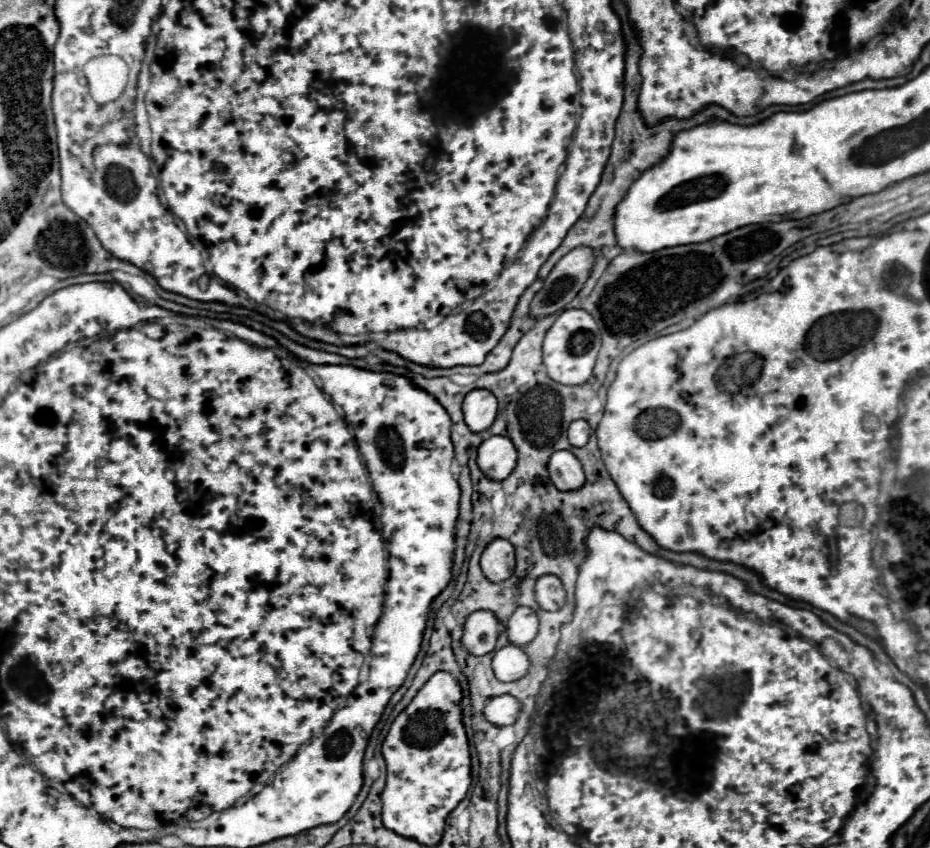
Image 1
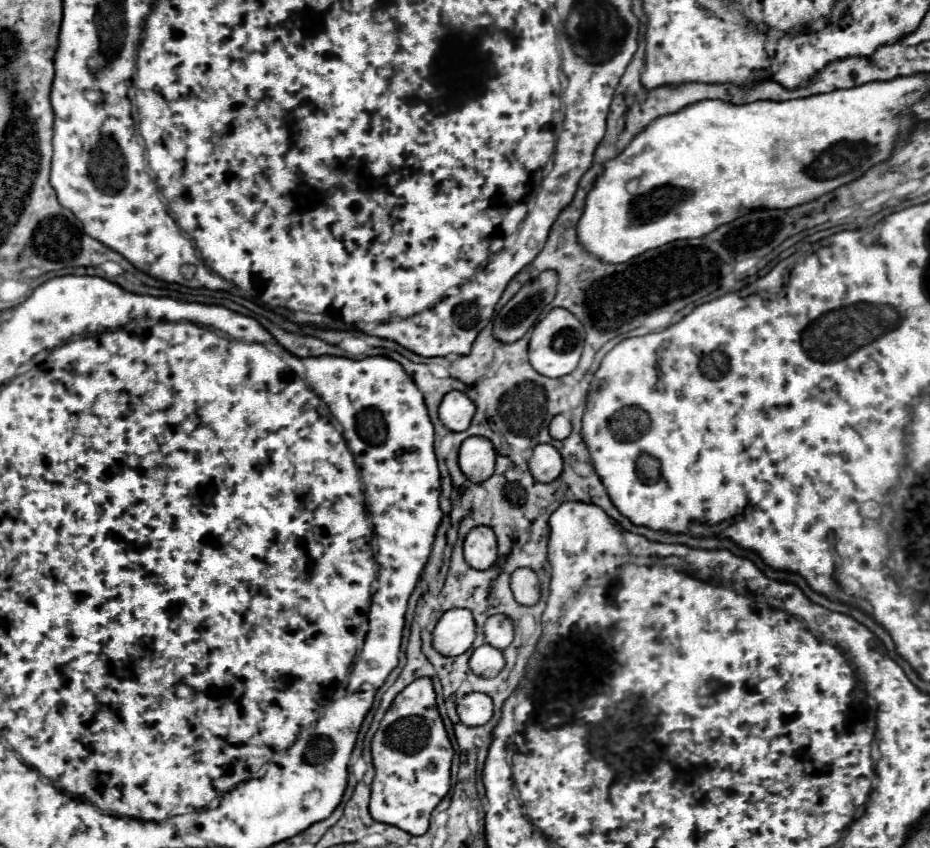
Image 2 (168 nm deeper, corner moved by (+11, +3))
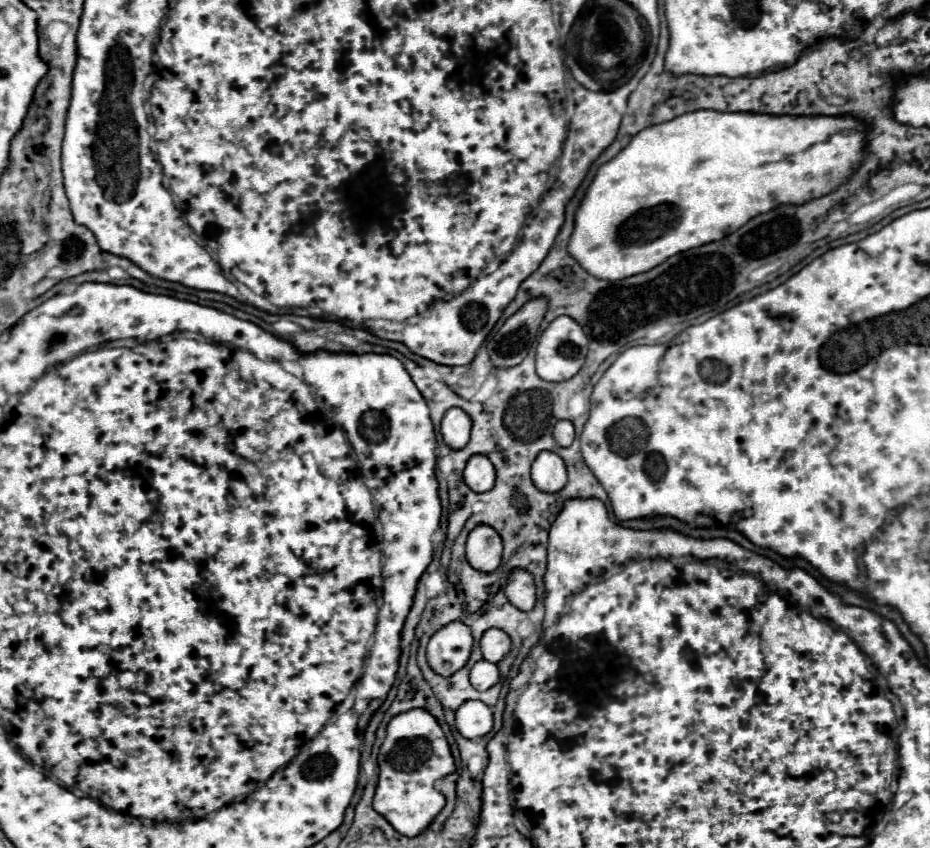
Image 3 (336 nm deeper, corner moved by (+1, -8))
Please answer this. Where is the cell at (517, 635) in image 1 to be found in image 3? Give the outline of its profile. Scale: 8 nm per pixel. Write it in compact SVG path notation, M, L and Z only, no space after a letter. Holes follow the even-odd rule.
M490 628L484 632L480 640L480 648L482 648L482 658L496 664L510 652L510 638L506 632L498 628Z

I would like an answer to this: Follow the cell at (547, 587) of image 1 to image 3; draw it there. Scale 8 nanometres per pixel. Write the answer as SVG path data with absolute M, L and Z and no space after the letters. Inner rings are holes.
M514 568L510 574L510 580L506 584L506 598L510 604L514 604L518 610L532 610L536 602L536 588L534 588L534 578L530 572Z

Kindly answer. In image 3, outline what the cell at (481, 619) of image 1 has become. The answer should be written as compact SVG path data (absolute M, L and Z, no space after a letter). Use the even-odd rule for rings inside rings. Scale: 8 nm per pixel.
M450 622L432 634L426 646L426 658L430 668L440 676L450 676L458 672L472 650L472 634L470 628L462 622Z

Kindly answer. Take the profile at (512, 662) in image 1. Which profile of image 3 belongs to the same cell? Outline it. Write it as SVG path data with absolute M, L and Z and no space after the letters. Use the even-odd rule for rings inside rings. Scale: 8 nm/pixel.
M480 660L470 670L470 684L476 690L488 690L498 682L498 666L486 660Z

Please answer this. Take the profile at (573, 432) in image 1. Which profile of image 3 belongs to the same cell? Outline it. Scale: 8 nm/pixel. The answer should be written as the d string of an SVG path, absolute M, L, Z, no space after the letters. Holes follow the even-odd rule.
M560 420L554 426L552 436L558 442L558 446L570 446L572 440L574 440L574 426L572 426L572 422L570 420Z

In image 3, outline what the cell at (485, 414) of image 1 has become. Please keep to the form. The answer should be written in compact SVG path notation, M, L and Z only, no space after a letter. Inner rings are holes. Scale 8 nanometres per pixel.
M450 408L444 418L442 418L442 426L440 426L440 434L444 438L444 442L452 448L464 448L470 440L470 428L472 428L472 420L470 416L460 410L460 408Z

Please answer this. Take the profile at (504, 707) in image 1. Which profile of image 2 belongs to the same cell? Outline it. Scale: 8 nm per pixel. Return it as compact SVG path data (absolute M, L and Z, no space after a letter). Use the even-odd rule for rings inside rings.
M468 693L466 697L462 697L456 703L460 721L468 727L476 727L476 725L484 725L492 719L494 713L494 703L492 697L486 693Z

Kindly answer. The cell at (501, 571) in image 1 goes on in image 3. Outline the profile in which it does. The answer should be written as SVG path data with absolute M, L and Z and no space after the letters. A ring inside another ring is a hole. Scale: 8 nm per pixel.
M478 524L466 540L466 558L480 572L494 572L502 558L502 538L486 524Z

